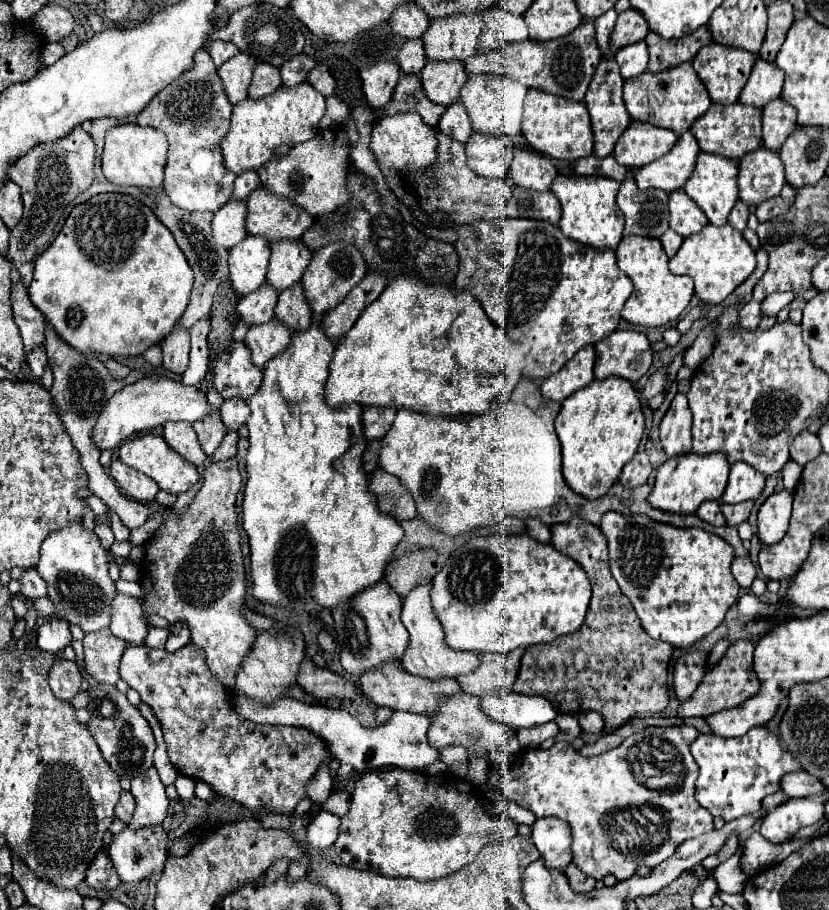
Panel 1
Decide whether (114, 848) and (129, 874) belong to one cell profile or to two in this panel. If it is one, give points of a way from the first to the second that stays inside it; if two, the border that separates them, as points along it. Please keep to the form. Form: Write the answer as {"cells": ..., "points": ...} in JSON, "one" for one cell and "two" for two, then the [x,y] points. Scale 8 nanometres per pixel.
{"cells":"one","points":[[124,861]]}

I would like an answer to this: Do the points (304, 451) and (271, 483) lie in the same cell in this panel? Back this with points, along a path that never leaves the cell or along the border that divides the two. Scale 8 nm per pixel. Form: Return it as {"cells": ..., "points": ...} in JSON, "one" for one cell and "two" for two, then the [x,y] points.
{"cells":"one","points":[[299,453],[273,474]]}

